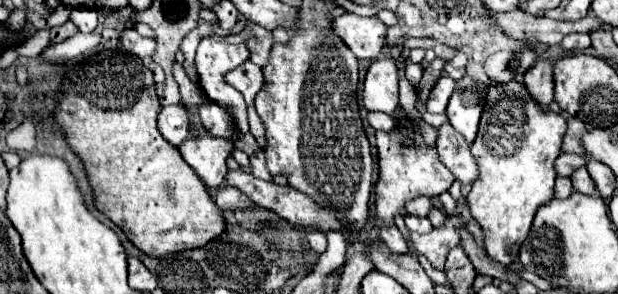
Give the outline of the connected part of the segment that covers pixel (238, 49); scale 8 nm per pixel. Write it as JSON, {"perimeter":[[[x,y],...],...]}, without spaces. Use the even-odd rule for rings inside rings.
{"perimeter":[[[201,39],[199,49],[197,49],[197,55],[195,55],[195,69],[197,69],[197,75],[199,75],[199,85],[201,85],[201,89],[203,89],[205,95],[207,95],[211,101],[215,101],[217,105],[221,105],[221,107],[225,107],[225,105],[233,107],[235,117],[237,117],[237,123],[239,123],[239,129],[241,129],[243,133],[249,131],[249,123],[247,123],[247,103],[243,101],[243,95],[237,93],[237,91],[235,91],[235,95],[237,95],[239,101],[233,99],[233,87],[223,81],[223,75],[225,75],[227,71],[239,67],[239,65],[245,63],[247,59],[249,59],[249,51],[247,51],[245,43],[227,45],[227,43],[217,43],[217,41],[211,41],[211,39]],[[227,91],[231,91],[231,97],[227,95]]]}

